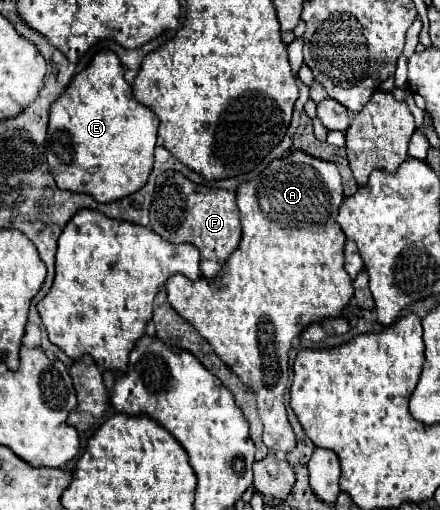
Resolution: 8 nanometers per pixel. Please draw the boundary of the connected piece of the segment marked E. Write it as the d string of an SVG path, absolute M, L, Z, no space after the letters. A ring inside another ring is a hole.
M104 49L70 81L50 109L46 137L50 173L60 189L90 193L100 203L118 201L144 187L154 163L156 129L158 117L134 99L120 59Z

